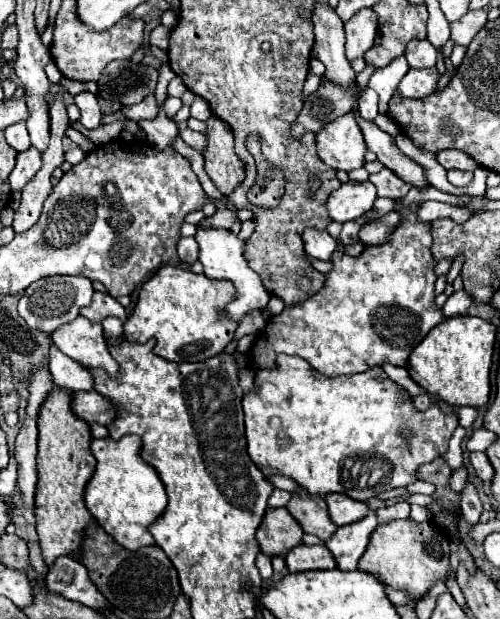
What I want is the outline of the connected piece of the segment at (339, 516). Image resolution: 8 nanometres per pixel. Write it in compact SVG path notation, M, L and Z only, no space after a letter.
M332 493L326 497L328 503L328 511L330 511L330 519L342 527L342 525L350 525L352 521L360 521L364 515L368 515L368 505L348 499L340 493Z

